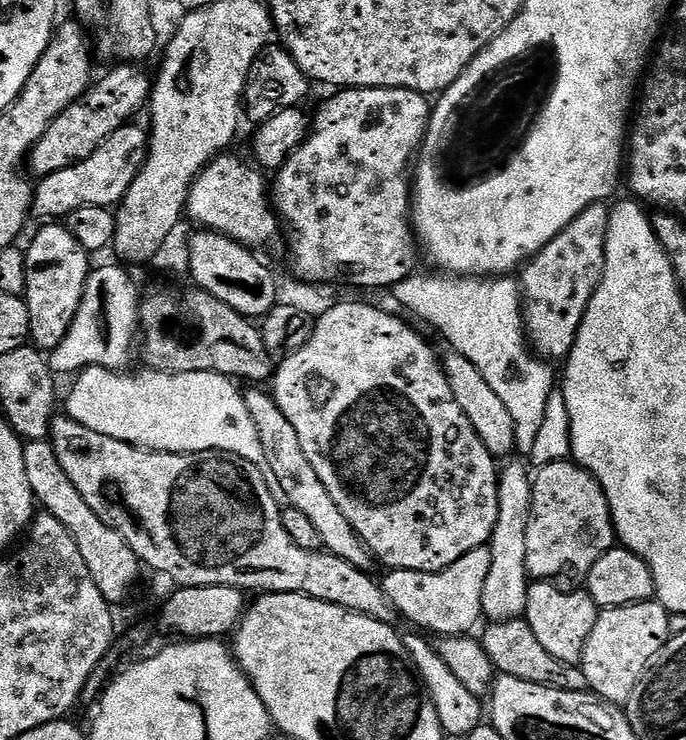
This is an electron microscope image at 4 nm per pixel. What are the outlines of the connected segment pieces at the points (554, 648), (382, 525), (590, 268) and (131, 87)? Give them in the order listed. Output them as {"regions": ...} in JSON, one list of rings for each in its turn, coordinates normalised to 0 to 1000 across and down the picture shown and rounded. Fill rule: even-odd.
{"regions":[[[[810,786],[771,788],[762,836],[770,839],[790,874],[813,895],[844,899],[851,889],[854,862],[860,862],[860,851],[866,851],[866,841],[872,841],[878,824],[854,797],[827,800],[816,792]]],[[[490,411],[475,418],[468,427],[459,428],[461,439],[446,468],[413,482],[401,493],[394,528],[411,559],[417,559],[423,576],[429,576],[434,597],[440,597],[440,609],[446,619],[452,619],[452,630],[458,630],[464,646],[469,646],[469,657],[481,662],[487,684],[493,684],[499,700],[510,705],[544,753],[552,761],[555,757],[566,770],[585,768],[605,773],[643,773],[650,765],[668,759],[673,749],[685,749],[685,743],[704,741],[716,731],[717,718],[726,705],[726,627],[714,608],[703,603],[703,592],[697,592],[691,576],[685,576],[685,565],[673,559],[673,549],[662,543],[662,527],[656,527],[643,482],[636,482],[634,473],[593,438],[593,431],[589,432],[542,411]]],[[[880,273],[854,278],[854,284],[848,284],[848,289],[819,311],[819,316],[790,332],[786,343],[757,364],[764,447],[786,485],[800,489],[828,485],[860,403],[869,396],[880,369],[888,285],[888,277]]],[[[181,84],[165,92],[169,93],[155,99],[147,108],[144,104],[130,118],[115,141],[105,141],[96,149],[90,149],[90,154],[85,154],[85,159],[73,165],[67,181],[55,186],[44,207],[44,232],[47,222],[48,239],[85,235],[85,230],[96,230],[96,224],[108,224],[131,214],[131,208],[137,208],[137,203],[143,203],[143,197],[149,197],[149,192],[155,192],[155,186],[160,186],[166,176],[179,173],[197,158],[192,155],[208,141],[211,145],[217,139],[223,109],[204,93],[208,91]]]]}

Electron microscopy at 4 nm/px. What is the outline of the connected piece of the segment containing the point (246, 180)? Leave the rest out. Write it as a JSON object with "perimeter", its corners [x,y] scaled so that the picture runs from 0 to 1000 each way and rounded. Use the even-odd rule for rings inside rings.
{"perimeter":[[[322,208],[302,222],[280,247],[274,264],[273,296],[305,314],[322,314],[357,332],[391,330],[399,319],[402,292],[394,272],[394,254],[385,250],[386,234],[338,208]]]}

